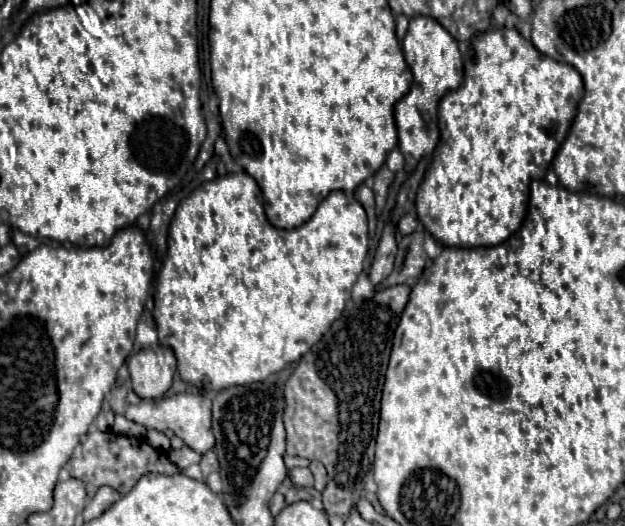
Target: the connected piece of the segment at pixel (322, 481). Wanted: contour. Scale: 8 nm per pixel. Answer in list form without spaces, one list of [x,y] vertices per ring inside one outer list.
[[[310,462],[310,470],[312,470],[312,474],[314,474],[314,488],[318,490],[318,492],[322,492],[324,488],[326,488],[326,482],[328,482],[328,476],[326,476],[326,468],[324,468],[324,464],[320,464],[320,462]]]

